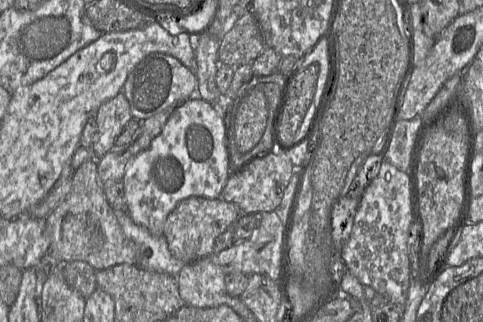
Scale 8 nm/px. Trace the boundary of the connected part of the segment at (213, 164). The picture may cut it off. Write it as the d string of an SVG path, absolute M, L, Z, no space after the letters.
M192 96L174 108L163 130L153 139L150 147L129 161L122 177L125 191L124 208L136 223L147 228L152 234L162 236L168 215L181 200L192 196L220 198L230 175L225 120L209 102L199 96Z

